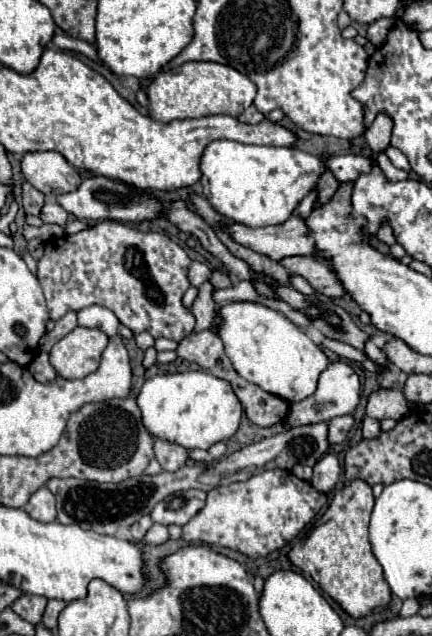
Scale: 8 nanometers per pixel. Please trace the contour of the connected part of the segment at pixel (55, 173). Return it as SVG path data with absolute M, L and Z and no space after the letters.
M35 151L21 159L23 177L41 193L71 193L79 187L81 175L55 151Z

